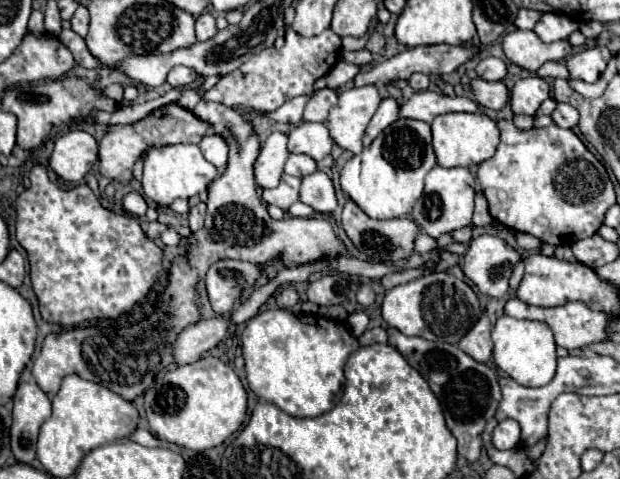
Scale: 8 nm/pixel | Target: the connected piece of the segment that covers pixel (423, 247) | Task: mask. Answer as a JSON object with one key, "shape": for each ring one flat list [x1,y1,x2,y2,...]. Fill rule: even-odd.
{"shape":[[421,232,419,238,415,240,415,250,417,250,417,252,431,252,431,250,435,250,435,248,437,248,437,240,431,238,431,236,425,234,425,232]]}

